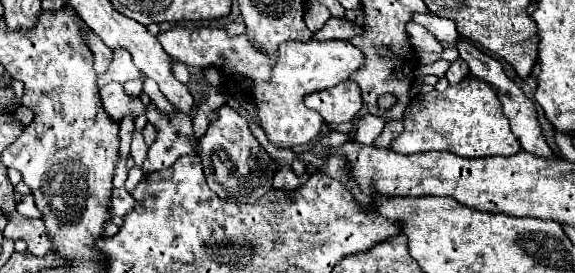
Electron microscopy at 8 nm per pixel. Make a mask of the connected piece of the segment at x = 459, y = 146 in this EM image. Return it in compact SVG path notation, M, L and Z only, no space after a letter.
M466 76L444 92L432 90L422 94L420 100L412 100L404 112L404 132L394 140L392 150L400 154L448 150L464 158L486 158L512 156L520 150L520 144L502 112L496 90L484 80Z

